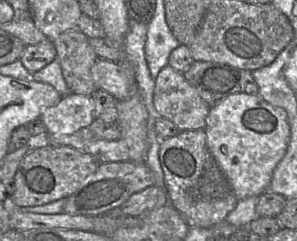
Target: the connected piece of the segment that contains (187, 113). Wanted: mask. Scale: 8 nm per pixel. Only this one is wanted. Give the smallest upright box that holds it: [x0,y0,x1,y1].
[154,64,211,131]

